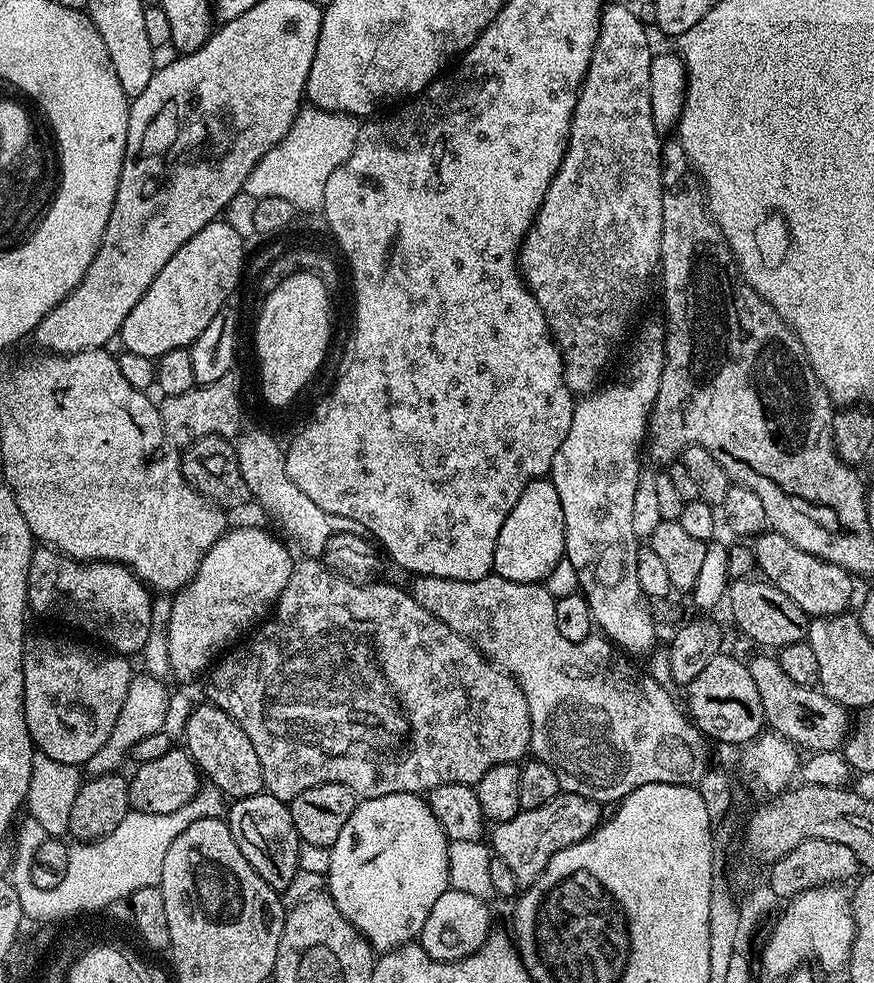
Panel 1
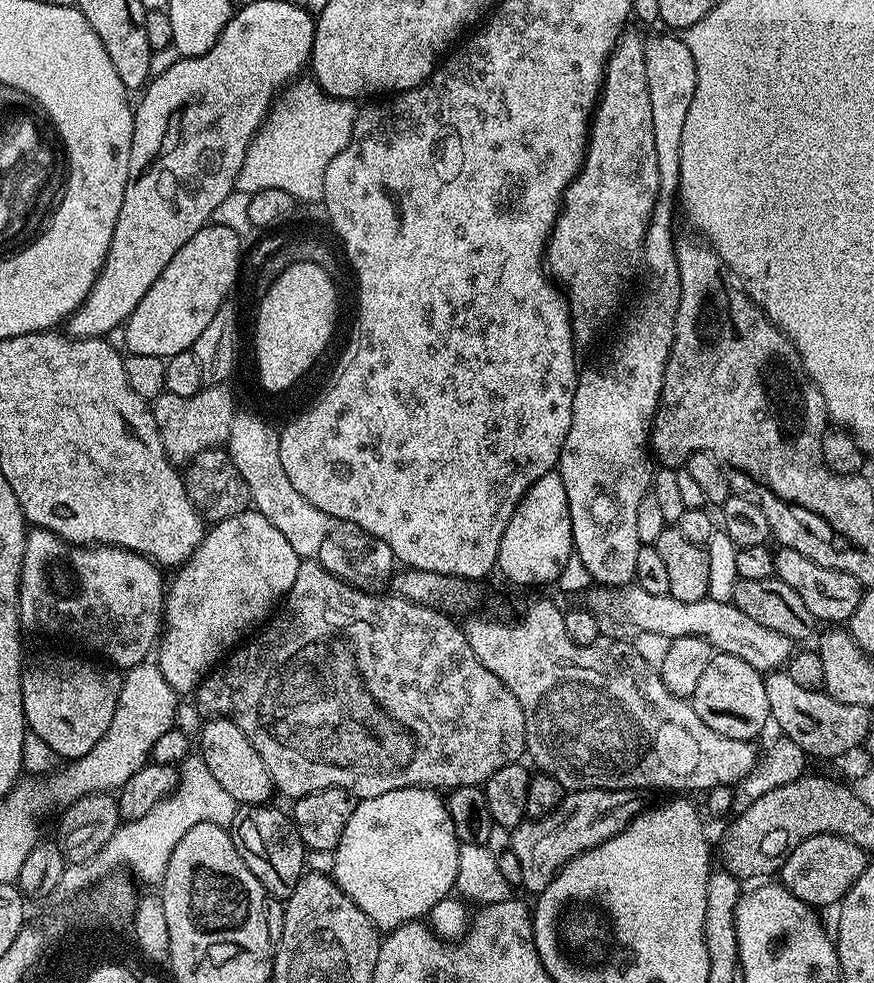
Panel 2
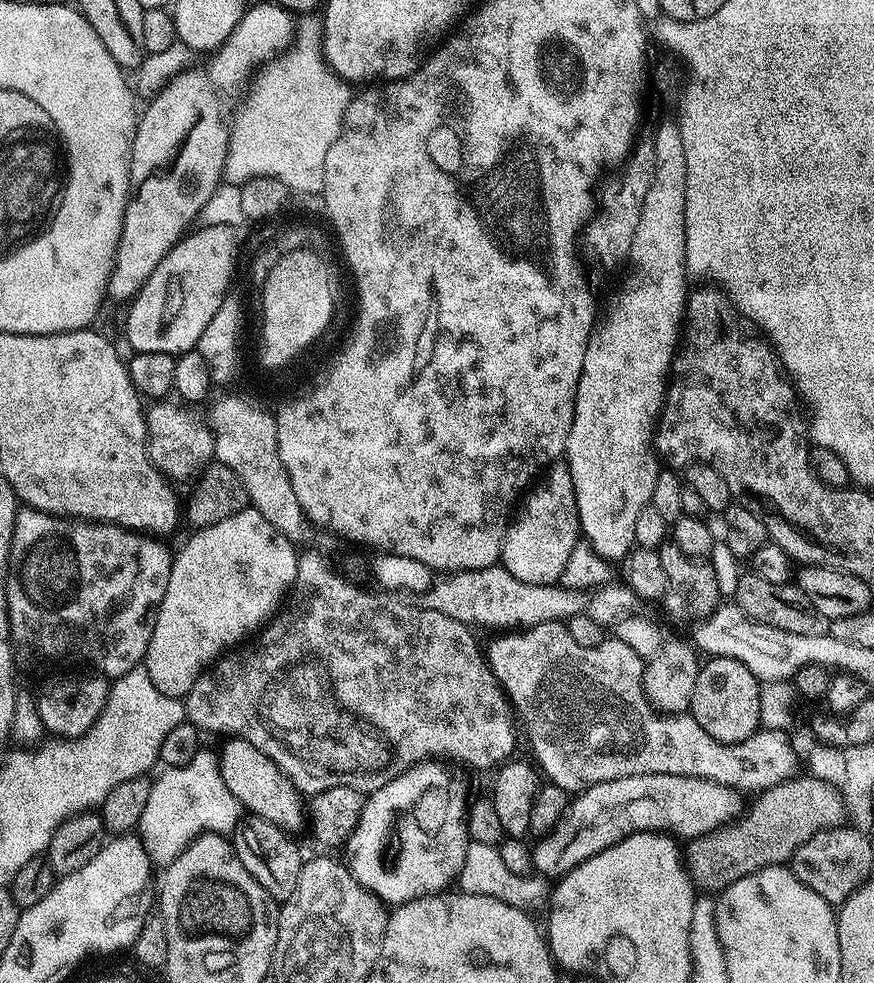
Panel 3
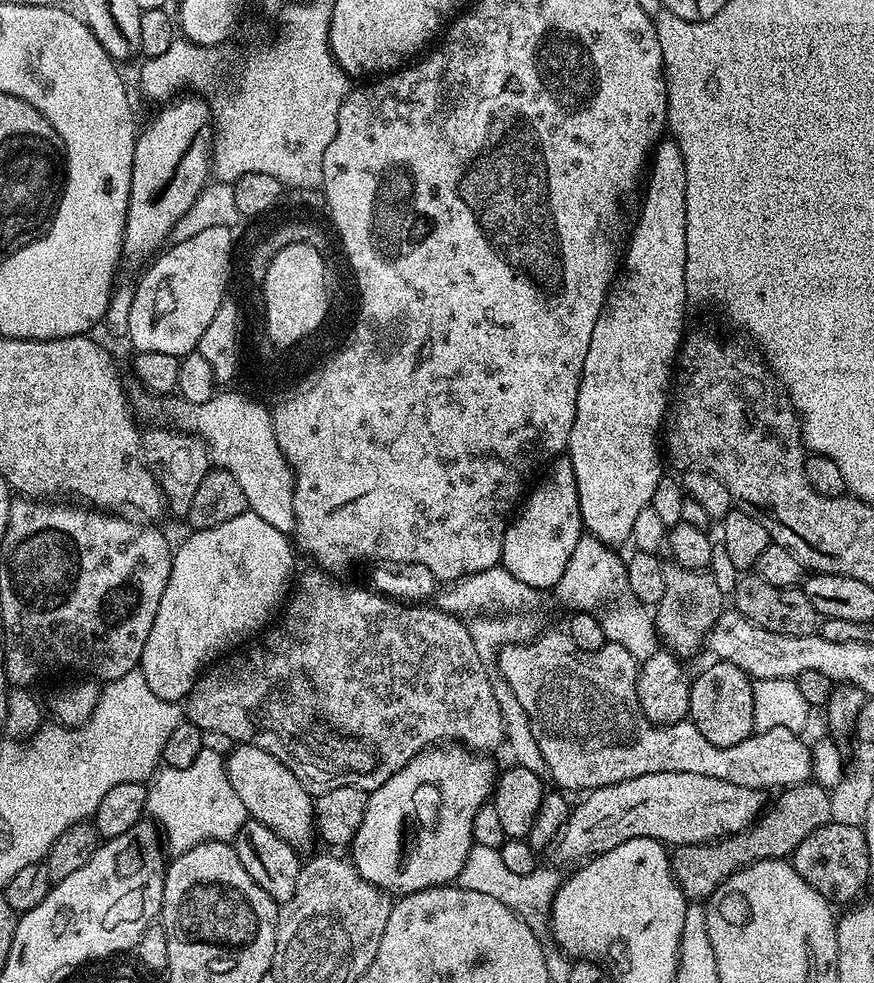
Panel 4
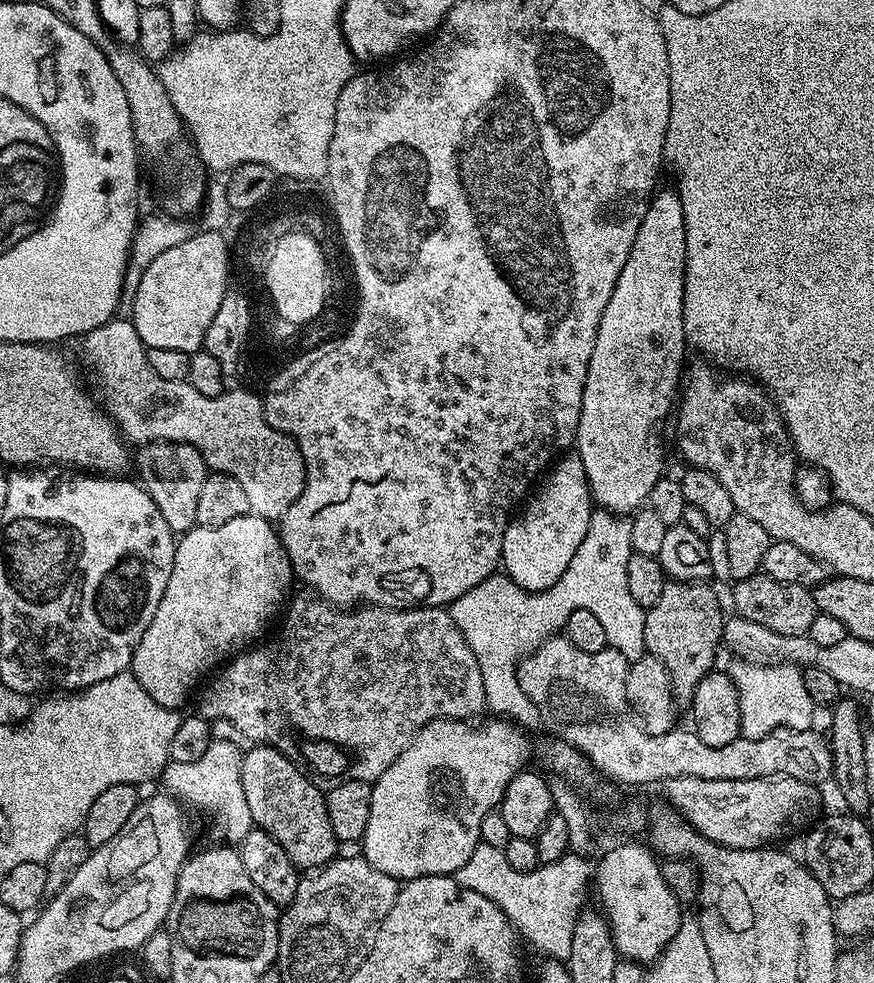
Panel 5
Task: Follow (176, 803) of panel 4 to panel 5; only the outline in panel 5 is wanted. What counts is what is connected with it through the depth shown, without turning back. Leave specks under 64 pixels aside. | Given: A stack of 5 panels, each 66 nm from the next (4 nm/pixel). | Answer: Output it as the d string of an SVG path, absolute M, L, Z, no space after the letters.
M214 738L206 748L206 753L195 762L169 761L161 779L165 788L175 799L189 809L198 808L210 818L213 832L223 843L236 846L253 828L250 806L242 787L241 762L243 749L230 741Z

